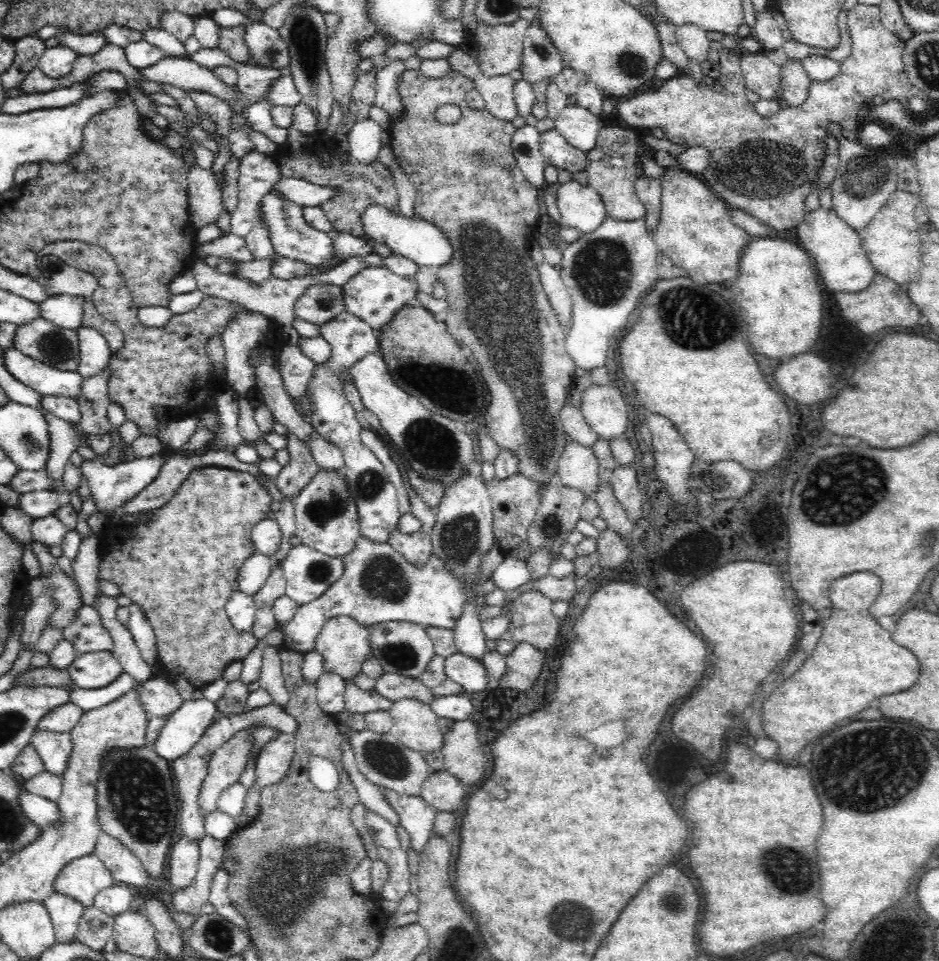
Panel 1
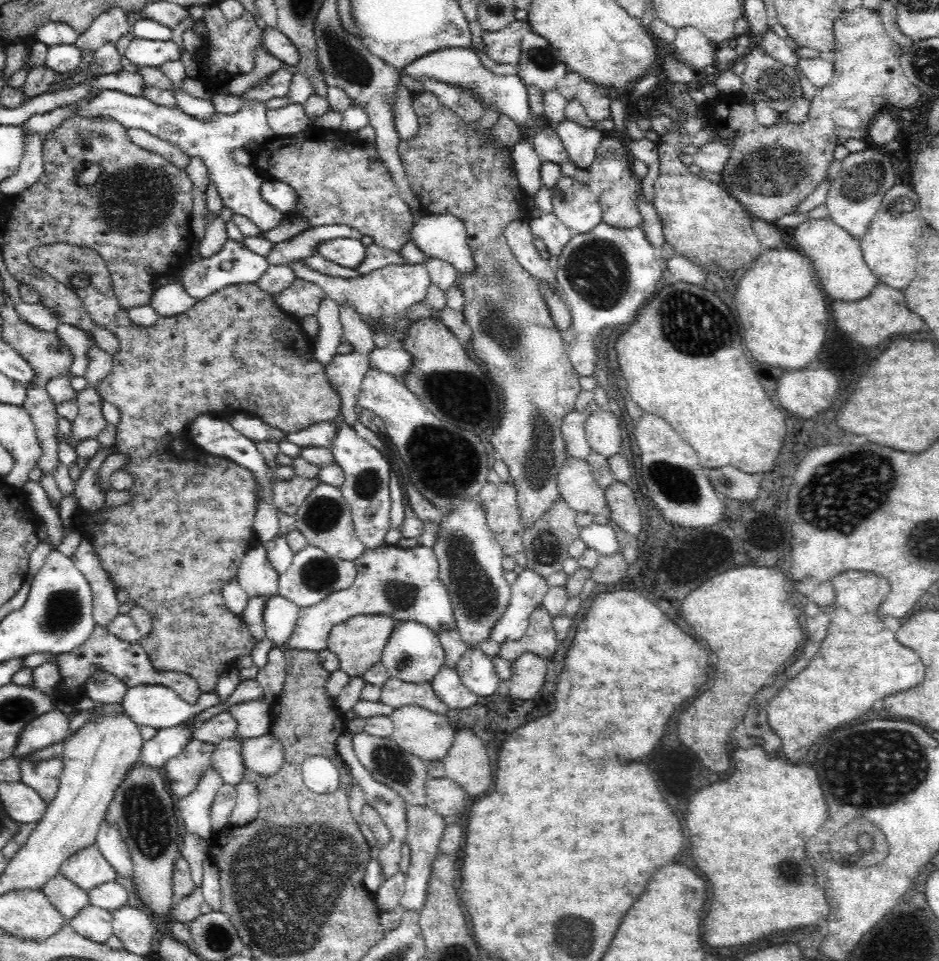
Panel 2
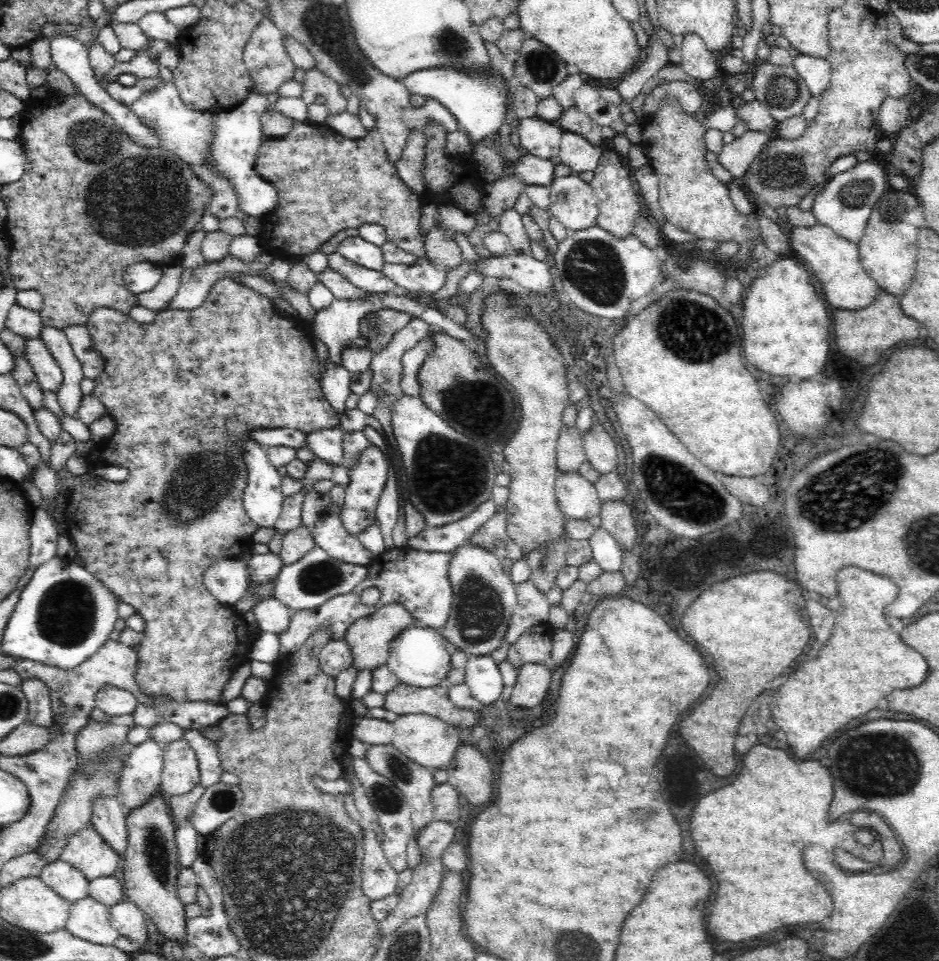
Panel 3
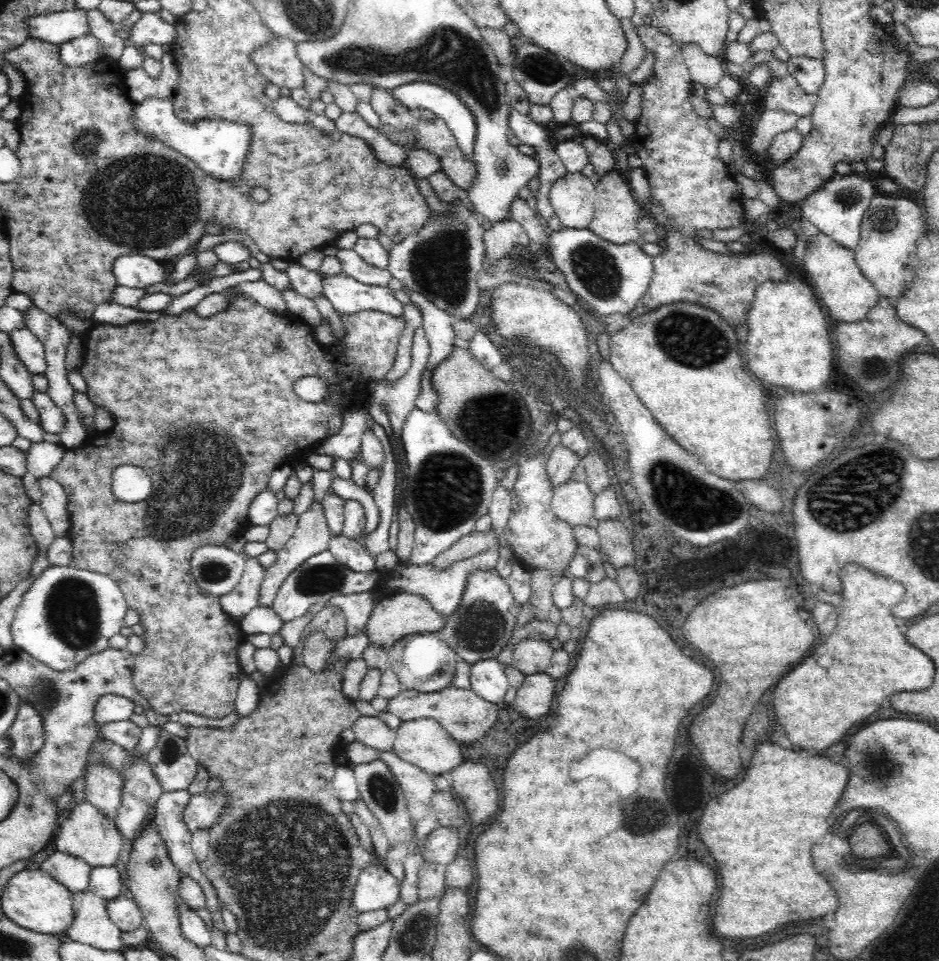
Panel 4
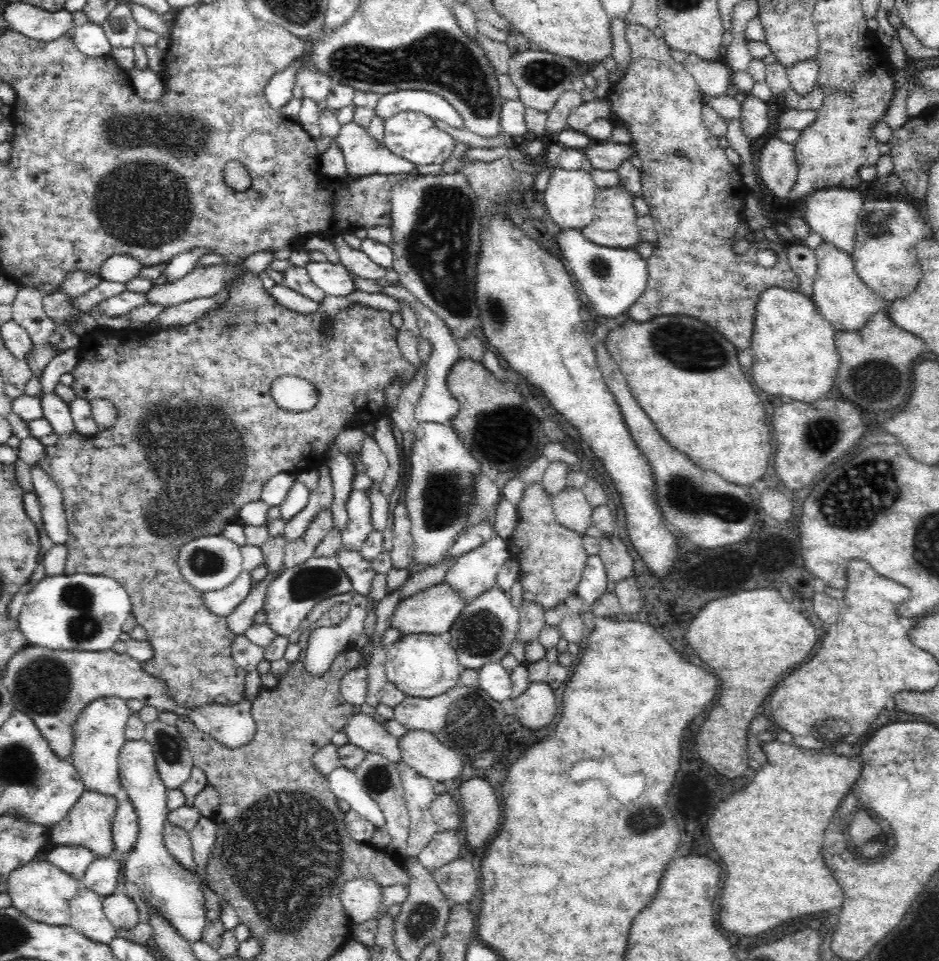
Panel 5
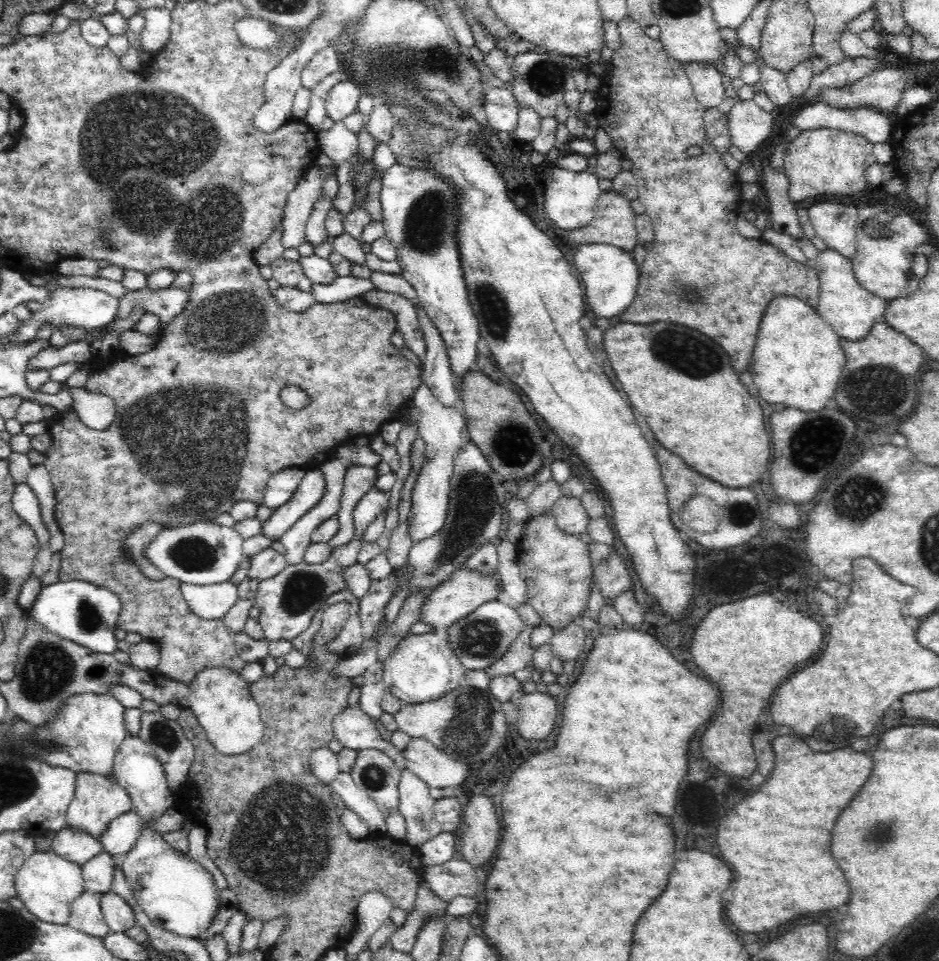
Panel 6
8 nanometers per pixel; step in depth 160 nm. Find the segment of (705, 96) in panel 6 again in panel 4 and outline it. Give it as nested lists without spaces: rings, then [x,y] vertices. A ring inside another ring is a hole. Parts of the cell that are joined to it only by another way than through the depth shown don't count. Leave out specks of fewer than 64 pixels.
[[[686,44],[681,47],[681,51],[691,83],[700,83],[706,88],[714,88],[722,76],[726,75],[723,65],[724,59],[708,56],[698,44]]]

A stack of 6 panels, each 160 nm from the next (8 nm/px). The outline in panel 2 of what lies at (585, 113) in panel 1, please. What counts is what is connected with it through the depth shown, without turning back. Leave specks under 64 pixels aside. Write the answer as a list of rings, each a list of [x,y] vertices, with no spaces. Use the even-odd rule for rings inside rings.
[[[564,118],[554,126],[557,135],[577,168],[586,169],[594,160],[595,152],[603,140],[603,126],[584,126],[573,118]]]

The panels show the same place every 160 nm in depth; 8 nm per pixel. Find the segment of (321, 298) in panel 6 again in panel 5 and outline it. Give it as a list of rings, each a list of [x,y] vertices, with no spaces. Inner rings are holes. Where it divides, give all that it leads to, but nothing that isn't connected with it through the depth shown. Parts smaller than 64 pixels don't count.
[[[388,286],[385,288],[386,295],[398,300],[405,300],[411,304],[415,310],[416,318],[419,324],[420,336],[428,340],[431,344],[430,358],[426,367],[425,387],[416,405],[415,417],[419,422],[435,422],[438,424],[447,424],[452,416],[458,412],[458,401],[454,399],[452,393],[446,386],[446,374],[452,368],[452,364],[459,358],[459,346],[457,340],[451,335],[451,330],[445,325],[445,322],[439,318],[435,312],[432,312],[427,306],[424,306],[416,297],[409,295],[406,288],[400,286]]]

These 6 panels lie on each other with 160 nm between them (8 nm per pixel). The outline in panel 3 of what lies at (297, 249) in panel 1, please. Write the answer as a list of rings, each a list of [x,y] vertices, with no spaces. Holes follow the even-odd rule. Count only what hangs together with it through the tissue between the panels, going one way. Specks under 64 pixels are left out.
[[[359,234],[340,241],[334,251],[346,260],[370,270],[380,271],[385,263],[380,247],[366,242]]]

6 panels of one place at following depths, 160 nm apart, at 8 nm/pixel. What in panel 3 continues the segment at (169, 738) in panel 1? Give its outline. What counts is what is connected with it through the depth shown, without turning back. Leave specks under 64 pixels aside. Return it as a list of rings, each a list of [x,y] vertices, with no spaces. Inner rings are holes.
[[[149,738],[137,744],[125,758],[124,772],[120,779],[120,800],[125,810],[132,810],[160,792],[163,770],[163,746]]]

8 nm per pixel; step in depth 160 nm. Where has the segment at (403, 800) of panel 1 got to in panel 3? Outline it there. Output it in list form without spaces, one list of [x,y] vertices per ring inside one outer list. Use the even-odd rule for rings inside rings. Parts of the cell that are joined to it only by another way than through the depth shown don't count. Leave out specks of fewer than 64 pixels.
[[[432,820],[426,826],[420,828],[420,831],[416,834],[416,845],[418,845],[418,851],[420,851],[420,862],[414,866],[412,880],[402,890],[394,910],[384,920],[379,921],[381,936],[394,932],[403,922],[414,918],[414,916],[425,914],[430,908],[430,904],[432,904],[434,896],[438,892],[438,886],[440,886],[440,880],[442,880],[442,874],[444,874],[445,870],[442,862],[442,852],[456,838],[458,836],[454,832],[454,826],[444,820]]]

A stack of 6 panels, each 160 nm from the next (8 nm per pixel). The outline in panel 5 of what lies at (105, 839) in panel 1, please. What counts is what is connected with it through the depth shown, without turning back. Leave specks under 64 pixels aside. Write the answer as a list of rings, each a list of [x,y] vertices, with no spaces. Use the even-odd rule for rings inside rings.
[[[118,697],[90,701],[79,714],[73,728],[73,753],[70,762],[80,775],[84,790],[114,798],[123,796],[123,786],[119,779],[119,752],[125,743],[125,726],[131,714],[127,700]]]

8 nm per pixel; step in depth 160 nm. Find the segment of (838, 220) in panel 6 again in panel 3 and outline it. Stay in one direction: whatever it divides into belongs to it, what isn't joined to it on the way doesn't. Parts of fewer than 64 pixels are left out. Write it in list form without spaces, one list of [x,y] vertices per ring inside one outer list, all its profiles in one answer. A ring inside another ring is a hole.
[[[872,156],[867,161],[856,161],[847,171],[835,174],[826,182],[824,190],[816,196],[811,211],[815,214],[817,222],[830,227],[842,238],[858,244],[867,227],[874,205],[891,188],[881,160]]]

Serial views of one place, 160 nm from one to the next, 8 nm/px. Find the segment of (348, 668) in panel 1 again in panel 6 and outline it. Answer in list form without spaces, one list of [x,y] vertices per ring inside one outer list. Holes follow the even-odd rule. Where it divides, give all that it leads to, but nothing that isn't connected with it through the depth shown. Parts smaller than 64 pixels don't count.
[[[460,568],[448,576],[448,580],[442,580],[434,590],[430,592],[428,600],[420,606],[419,621],[432,627],[433,631],[449,630],[458,620],[476,610],[480,604],[499,598],[498,578],[494,576],[480,575],[478,571]]]

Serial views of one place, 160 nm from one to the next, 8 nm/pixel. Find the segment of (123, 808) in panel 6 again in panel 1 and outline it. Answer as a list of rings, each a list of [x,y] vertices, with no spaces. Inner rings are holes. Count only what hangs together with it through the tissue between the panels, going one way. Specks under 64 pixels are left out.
[[[94,854],[71,860],[56,876],[53,890],[80,901],[84,908],[94,904],[95,896],[114,884],[112,873]]]

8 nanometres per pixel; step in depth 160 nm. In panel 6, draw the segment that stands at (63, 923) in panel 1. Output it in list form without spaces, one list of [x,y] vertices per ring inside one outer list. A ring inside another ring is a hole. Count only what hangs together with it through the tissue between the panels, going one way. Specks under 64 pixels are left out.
[[[63,827],[51,840],[51,848],[56,855],[82,866],[87,860],[103,851],[100,840],[80,829]]]

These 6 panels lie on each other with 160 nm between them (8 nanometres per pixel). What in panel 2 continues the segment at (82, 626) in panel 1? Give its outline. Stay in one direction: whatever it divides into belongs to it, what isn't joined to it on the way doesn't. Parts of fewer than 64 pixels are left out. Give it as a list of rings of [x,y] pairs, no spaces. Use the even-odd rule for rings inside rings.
[[[96,624],[94,632],[91,633],[86,643],[83,643],[79,648],[74,648],[74,651],[66,652],[66,655],[59,655],[58,659],[59,674],[61,674],[59,684],[62,686],[62,694],[58,694],[56,700],[71,703],[73,706],[77,703],[78,698],[85,694],[86,678],[89,678],[97,671],[117,676],[127,687],[134,687],[138,684],[166,686],[175,690],[182,700],[191,705],[196,704],[203,693],[199,690],[198,683],[189,675],[176,671],[155,670],[151,666],[151,660],[147,656],[147,652],[139,642],[130,643],[120,640],[120,638],[111,634],[107,627]]]

